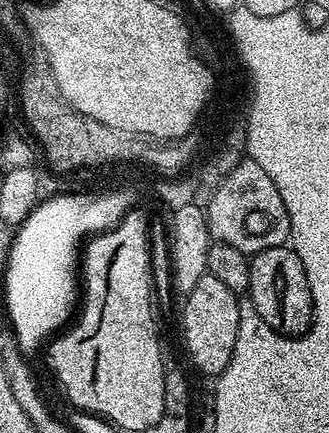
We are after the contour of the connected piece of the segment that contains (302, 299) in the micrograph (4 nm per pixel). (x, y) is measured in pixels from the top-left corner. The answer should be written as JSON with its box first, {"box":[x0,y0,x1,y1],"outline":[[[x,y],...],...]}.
{"box":[247,246,313,337],"outline":[[[292,246],[263,249],[249,260],[251,277],[247,299],[253,308],[281,335],[296,337],[304,335],[313,323],[311,289],[307,285],[307,273],[299,253]]]}

